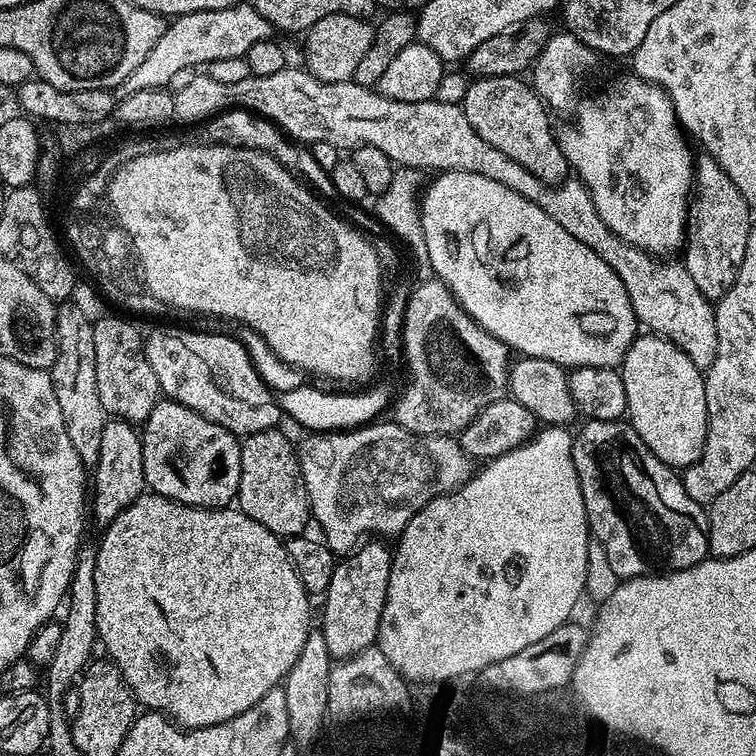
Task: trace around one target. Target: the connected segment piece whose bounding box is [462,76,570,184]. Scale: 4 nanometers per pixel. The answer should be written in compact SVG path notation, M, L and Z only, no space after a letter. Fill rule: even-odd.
M482 76L469 83L462 103L470 126L495 146L502 150L518 166L524 166L534 178L545 184L558 184L569 179L570 169L566 154L562 154L560 140L552 133L548 121L549 109L527 79L520 76Z

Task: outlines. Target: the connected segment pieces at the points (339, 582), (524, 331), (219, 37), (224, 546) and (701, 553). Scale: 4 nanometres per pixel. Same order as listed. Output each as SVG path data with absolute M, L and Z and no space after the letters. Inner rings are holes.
M372 538L361 543L351 554L345 555L335 565L324 601L324 621L319 621L319 631L326 638L326 650L337 660L350 659L367 647L375 645L380 635L382 606L386 586L390 582L392 552L389 545ZM344 560L344 561L342 561Z
M441 172L435 177L432 185L425 187L422 199L419 201L421 212L422 234L425 235L426 247L429 251L430 266L433 267L433 277L441 280L452 291L452 297L470 314L470 318L482 330L486 330L494 338L498 338L510 350L517 348L520 356L533 356L534 358L546 358L555 364L564 365L565 369L574 368L616 368L624 359L626 350L632 345L632 341L638 335L638 321L634 310L630 306L630 298L626 294L626 286L622 286L622 278L586 246L586 242L578 242L574 234L562 230L546 210L539 208L534 202L522 198L510 186L502 186L502 182L493 182L482 174L470 174L469 172Z
M238 2L234 6L226 6L218 10L198 10L190 14L182 14L167 21L162 38L154 42L150 54L142 58L130 75L114 89L117 101L130 98L130 94L138 94L142 90L155 88L167 89L168 83L175 76L183 77L189 70L213 64L218 58L244 57L254 46L254 42L271 40L274 29L262 14L258 14L255 3ZM187 68L192 68L188 69ZM185 71L185 72L184 72ZM184 72L184 73L183 73Z
M145 494L139 496L126 510L122 510L103 532L104 537L98 540L94 570L94 594L98 594L96 634L102 648L108 651L105 652L107 659L115 664L128 683L128 689L145 709L161 712L185 730L205 728L211 724L221 724L250 710L250 706L254 706L254 702L258 702L262 694L277 687L288 675L313 627L312 608L308 605L310 595L295 572L285 541L266 530L262 522L254 522L254 518L250 518L236 506L195 508L165 496Z
M589 419L583 423L572 437L572 461L582 486L591 539L606 550L606 558L610 558L610 566L617 578L625 581L635 576L677 572L709 559L708 514L705 505L694 502L694 498L686 494L683 479L648 449L631 424Z

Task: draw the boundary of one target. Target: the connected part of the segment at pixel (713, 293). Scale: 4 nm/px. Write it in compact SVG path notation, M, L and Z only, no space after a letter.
M704 154L694 164L694 191L688 206L686 239L682 245L684 269L694 278L694 286L713 302L722 299L738 278L738 266L746 254L746 238L754 230L753 209L742 198L738 186L730 182L726 170Z

